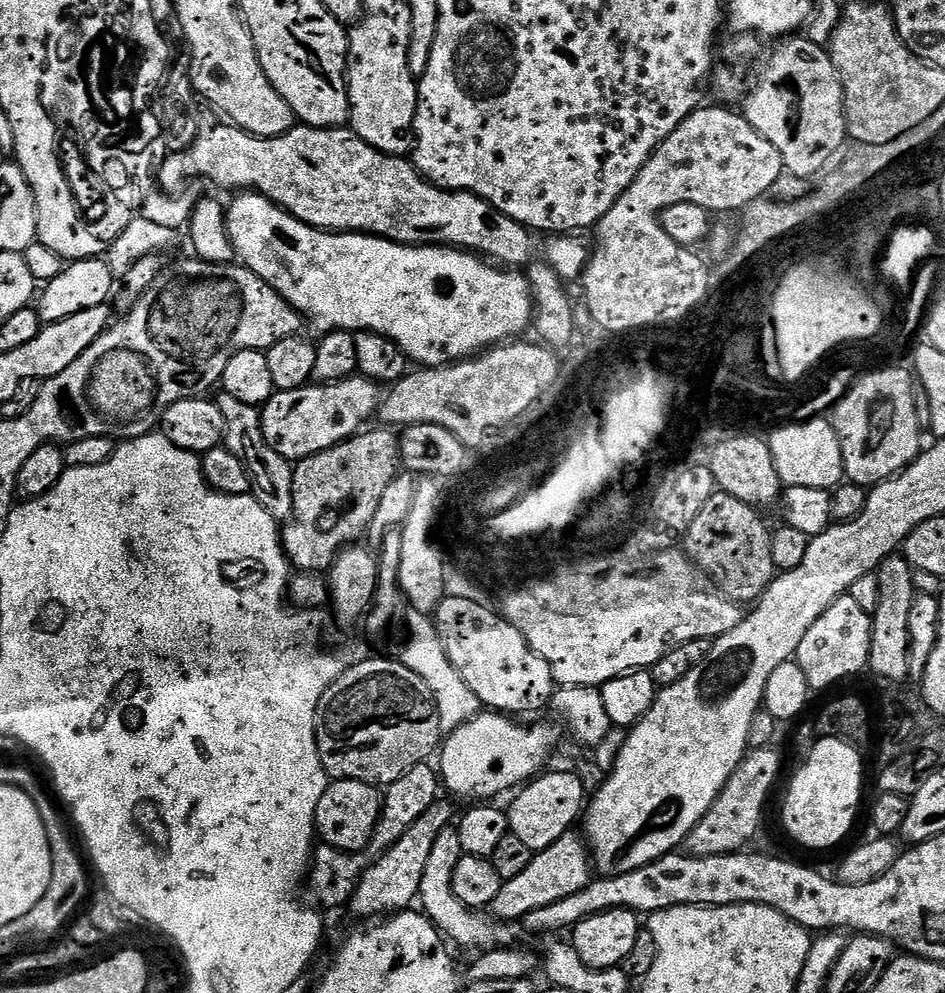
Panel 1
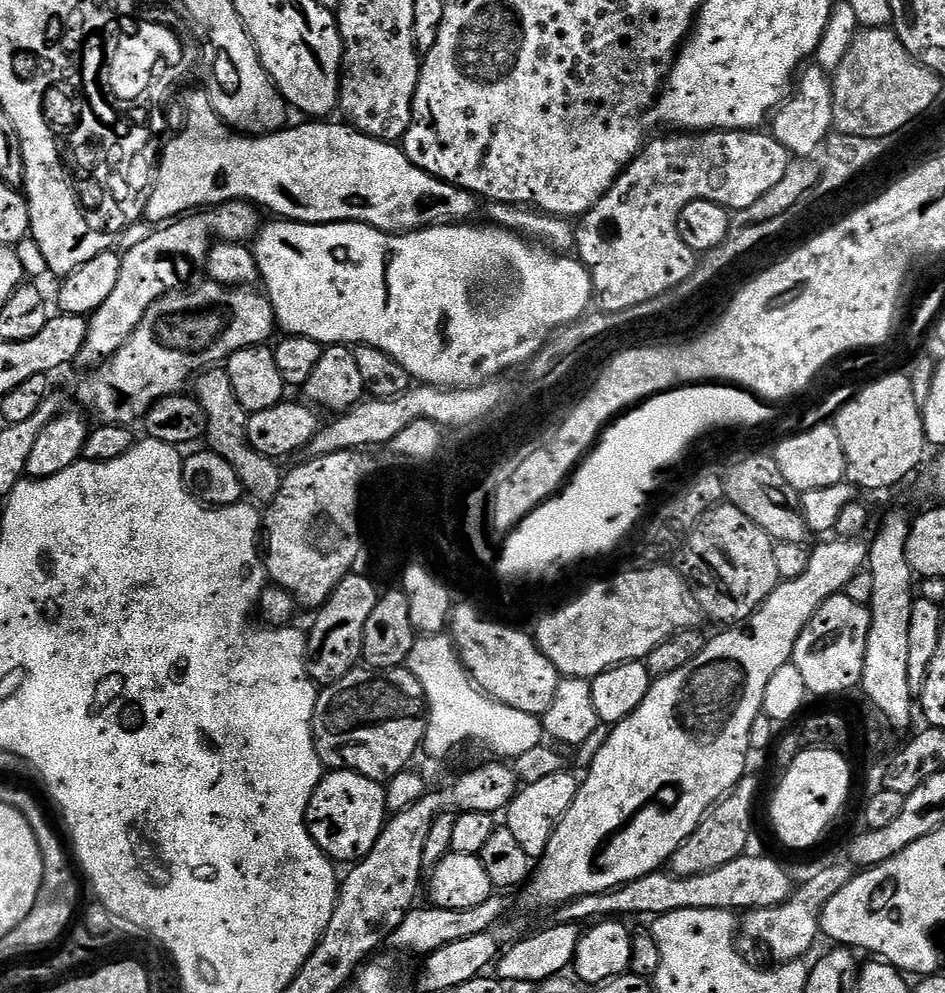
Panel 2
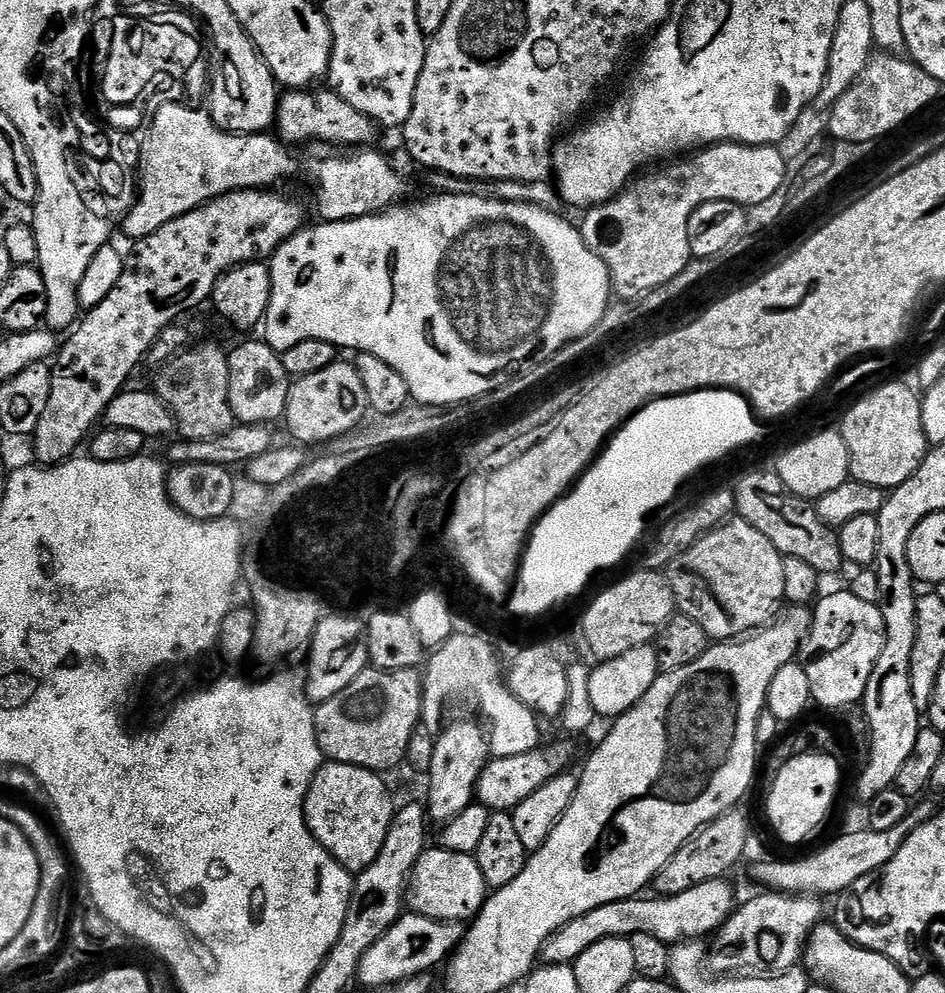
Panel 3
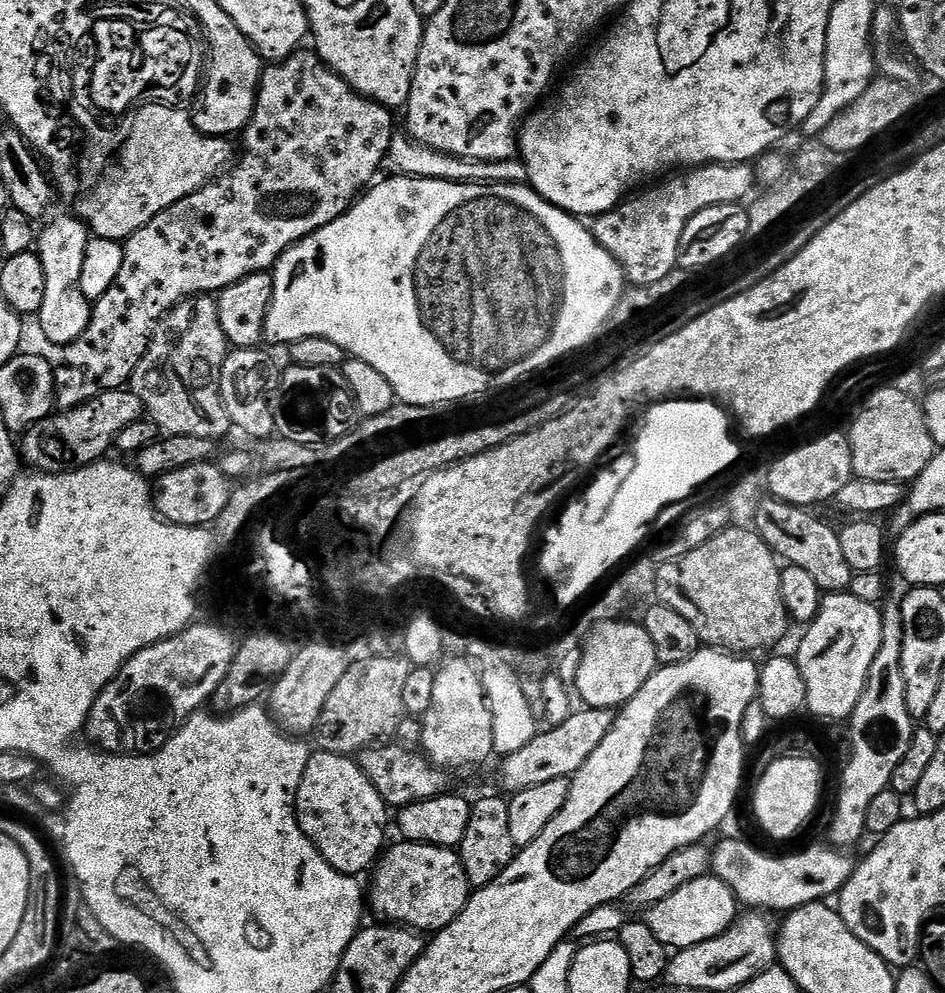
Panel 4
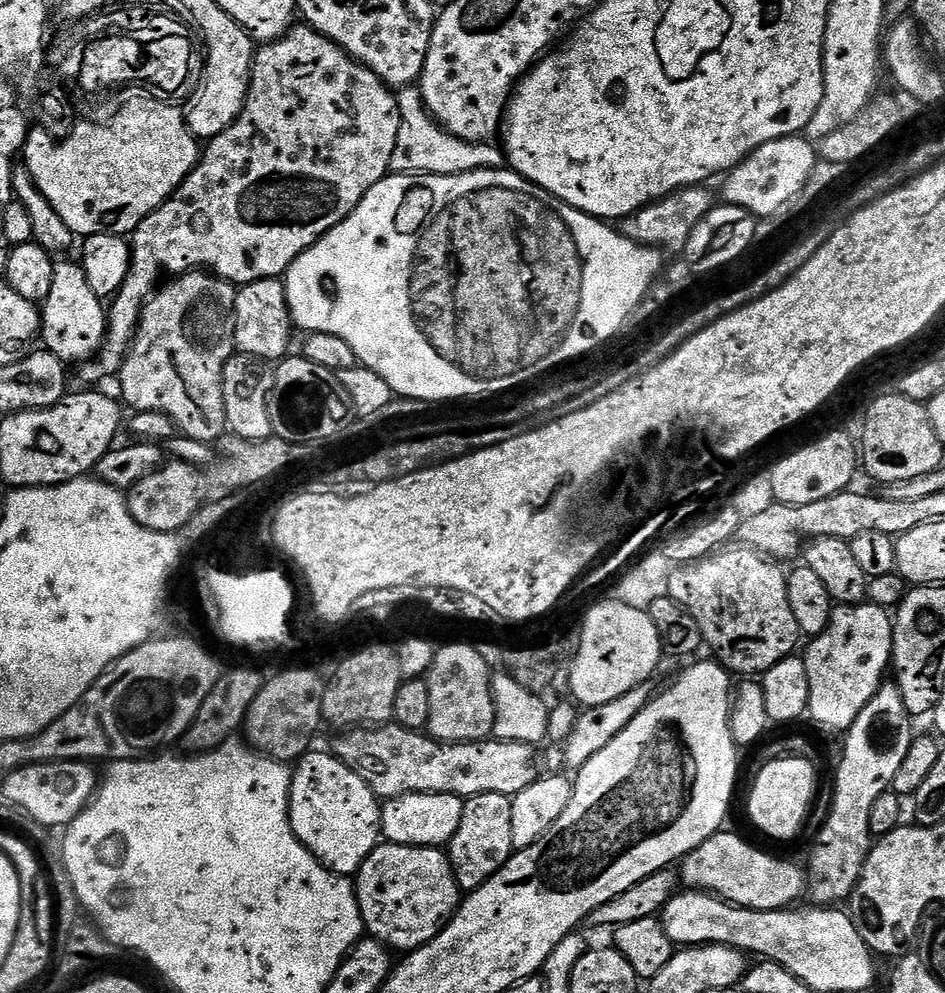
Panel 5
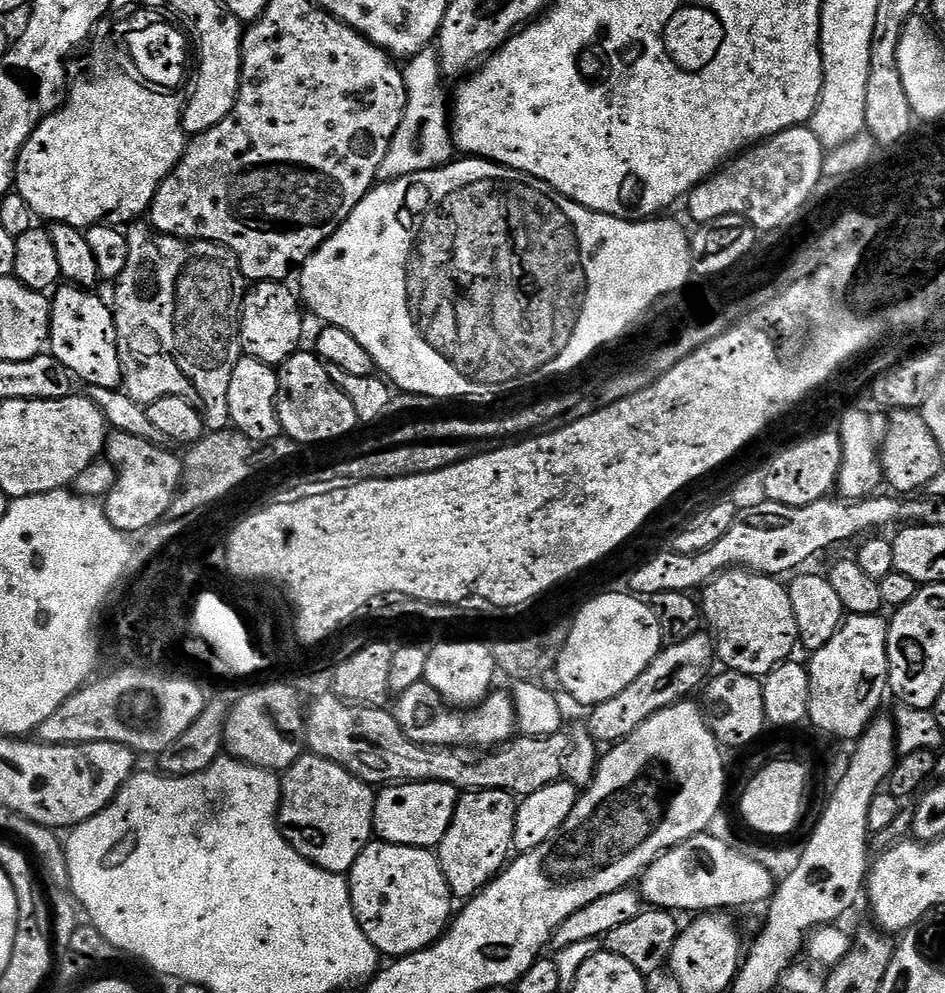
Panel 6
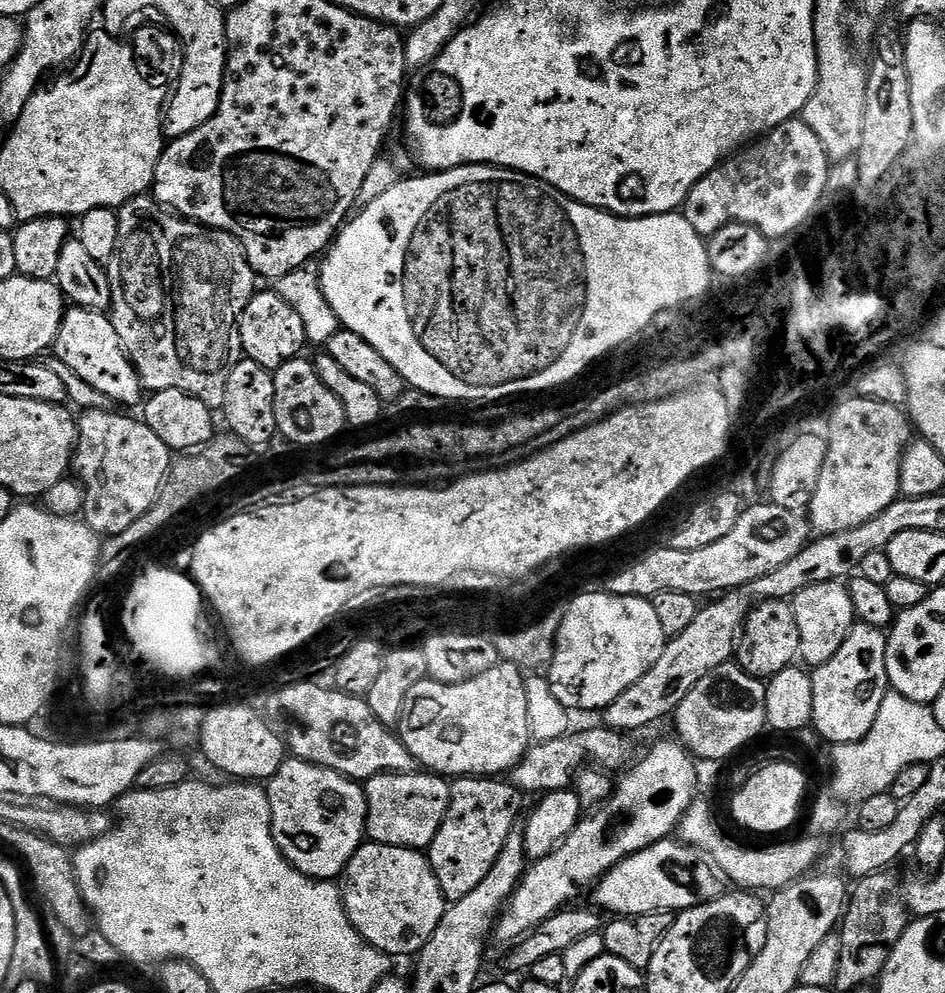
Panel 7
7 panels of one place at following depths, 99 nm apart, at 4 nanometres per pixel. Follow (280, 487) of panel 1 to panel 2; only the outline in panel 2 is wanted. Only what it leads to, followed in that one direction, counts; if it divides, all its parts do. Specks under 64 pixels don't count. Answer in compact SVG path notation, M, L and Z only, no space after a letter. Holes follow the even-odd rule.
M220 366L210 368L207 372L201 372L195 377L196 392L194 399L199 402L208 420L206 429L207 447L216 452L230 466L234 466L234 474L238 474L240 481L244 483L245 493L253 501L264 500L270 502L278 494L282 479L282 468L271 456L263 456L254 446L248 443L248 418L250 413L238 402L238 394L234 394L234 386L230 386L230 374Z

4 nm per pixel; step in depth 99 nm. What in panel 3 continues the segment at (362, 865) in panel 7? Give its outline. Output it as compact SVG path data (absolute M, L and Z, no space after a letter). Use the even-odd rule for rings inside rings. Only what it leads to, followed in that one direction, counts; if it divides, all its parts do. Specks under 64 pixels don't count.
M439 846L429 847L418 857L406 883L407 907L435 920L471 921L489 895L490 889L482 878L482 870L478 870L475 855L451 852Z

